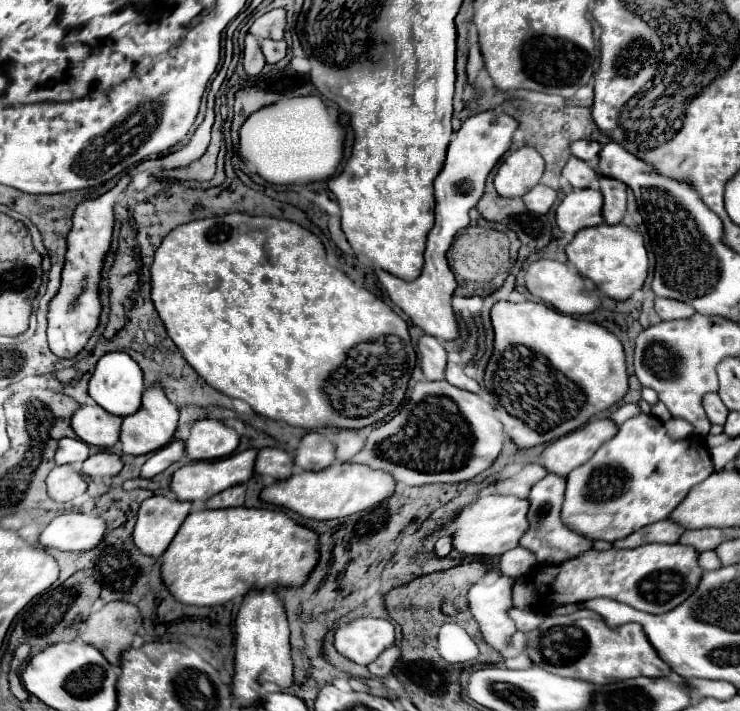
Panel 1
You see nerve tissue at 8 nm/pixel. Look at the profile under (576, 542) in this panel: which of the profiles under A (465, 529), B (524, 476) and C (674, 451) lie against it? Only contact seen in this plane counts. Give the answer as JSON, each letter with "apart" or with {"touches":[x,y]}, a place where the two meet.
{"A":{"touches":[526,519]},"B":{"touches":[535,483]},"C":{"touches":[562,520]}}

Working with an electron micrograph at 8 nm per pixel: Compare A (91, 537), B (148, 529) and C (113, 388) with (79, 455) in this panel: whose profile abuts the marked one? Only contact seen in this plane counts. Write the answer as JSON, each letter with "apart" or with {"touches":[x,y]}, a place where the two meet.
{"A":"apart","B":"apart","C":"apart"}

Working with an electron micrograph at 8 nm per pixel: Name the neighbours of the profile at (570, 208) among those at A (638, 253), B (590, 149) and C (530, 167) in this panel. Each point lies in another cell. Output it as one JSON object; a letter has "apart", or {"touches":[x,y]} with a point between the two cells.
{"A":{"touches":[586,227]},"B":"apart","C":"apart"}

